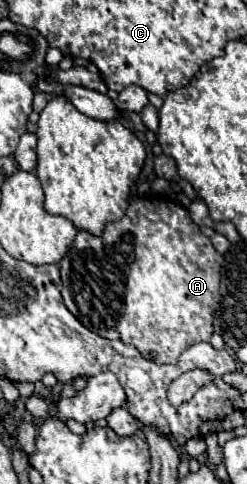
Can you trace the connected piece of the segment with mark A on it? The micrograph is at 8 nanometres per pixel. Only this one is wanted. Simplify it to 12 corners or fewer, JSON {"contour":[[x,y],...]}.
{"contour":[[134,197],[60,261],[68,311],[158,365],[210,341],[224,257]]}

